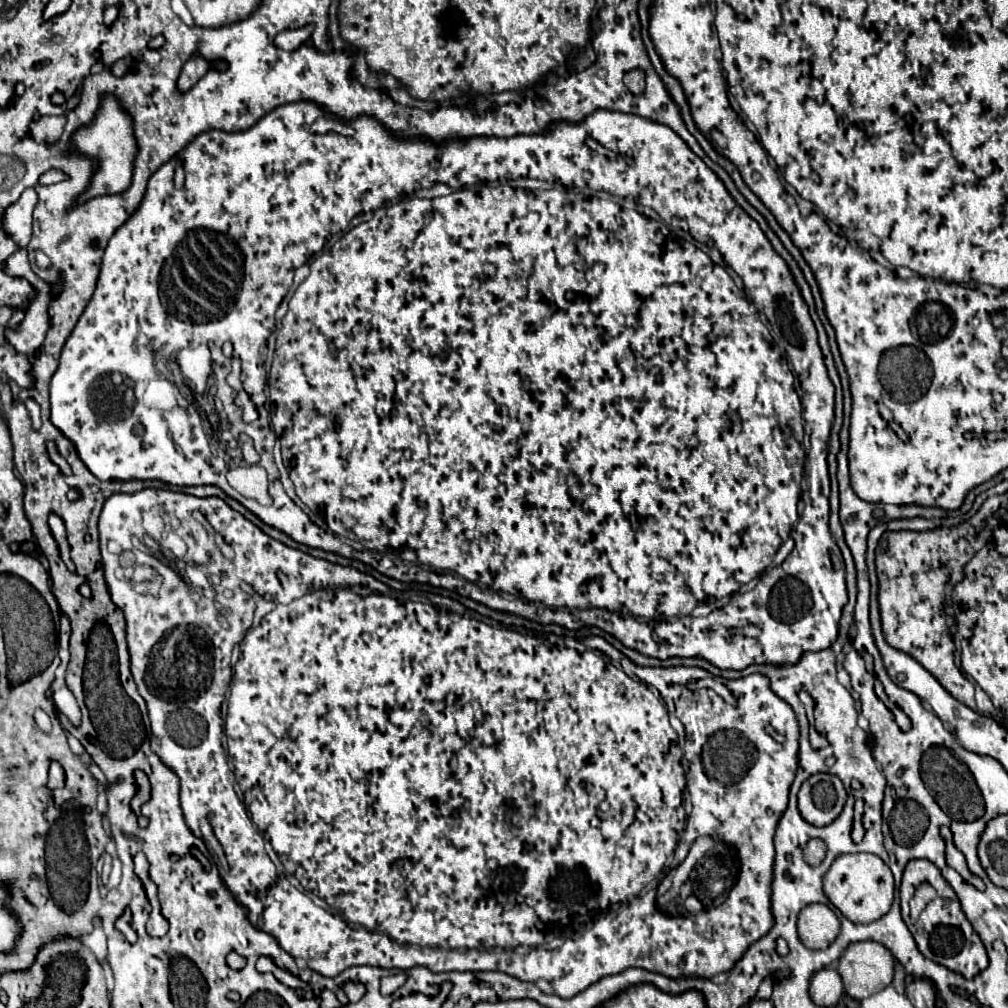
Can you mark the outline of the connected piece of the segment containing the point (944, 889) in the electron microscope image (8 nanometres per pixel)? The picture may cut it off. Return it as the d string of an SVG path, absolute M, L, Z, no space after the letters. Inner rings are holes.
M910 860L906 864L902 884L900 884L900 902L902 902L902 918L904 918L906 926L910 928L912 936L914 936L914 940L918 944L918 950L926 958L930 958L930 960L934 960L934 962L962 974L968 980L974 978L978 972L986 970L988 956L986 956L986 948L984 948L980 936L976 934L976 930L972 928L968 918L964 916L964 912L960 908L960 902L958 902L958 896L954 894L952 886L942 878L940 870L930 860ZM920 882L930 882L932 888L936 890L936 898L922 910L920 918L912 924L908 902L910 902L912 892L916 890L916 886Z

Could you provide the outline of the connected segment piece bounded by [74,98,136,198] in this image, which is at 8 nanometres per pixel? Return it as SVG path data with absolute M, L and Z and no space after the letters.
M102 98L102 110L98 110L98 118L94 118L94 126L86 126L86 130L78 130L74 134L74 142L78 142L78 150L86 150L86 154L98 154L98 174L94 174L94 182L90 182L90 198L98 194L118 194L118 190L126 190L132 178L132 162L136 154L134 134L130 130L130 116L114 102L114 98Z

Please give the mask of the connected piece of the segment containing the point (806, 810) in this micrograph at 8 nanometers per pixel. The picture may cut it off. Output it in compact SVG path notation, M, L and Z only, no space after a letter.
M814 774L798 792L798 810L814 826L830 824L846 804L846 790L838 776Z

